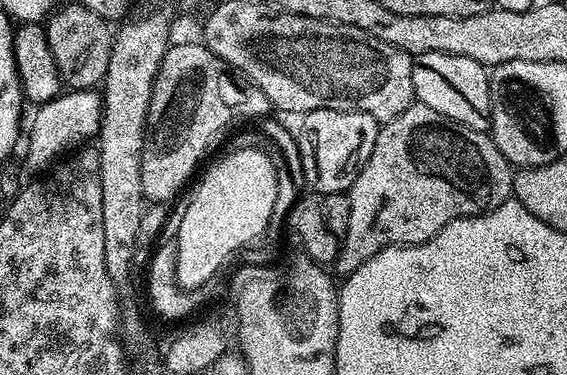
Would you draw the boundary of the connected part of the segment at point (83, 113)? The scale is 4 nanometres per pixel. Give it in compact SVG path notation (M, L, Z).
M94 89L67 90L58 98L41 104L32 119L28 147L26 149L26 163L34 171L43 172L48 165L53 166L66 154L77 150L83 139L92 140L99 134L101 117L103 115L103 98Z

